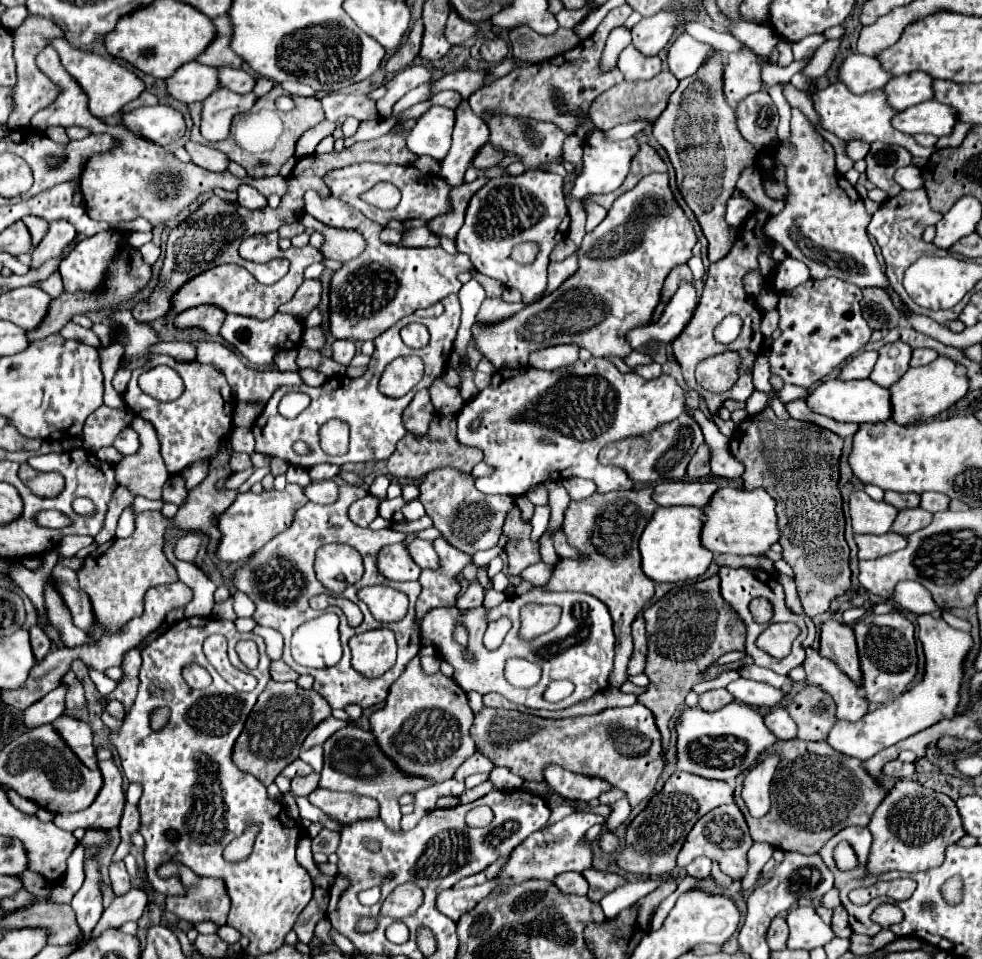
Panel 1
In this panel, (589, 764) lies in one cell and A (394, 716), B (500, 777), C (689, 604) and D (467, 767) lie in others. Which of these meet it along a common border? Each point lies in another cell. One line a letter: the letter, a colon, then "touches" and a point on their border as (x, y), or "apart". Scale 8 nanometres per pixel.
A: touches (470, 734)
B: touches (511, 771)
C: touches (654, 722)
D: touches (486, 757)

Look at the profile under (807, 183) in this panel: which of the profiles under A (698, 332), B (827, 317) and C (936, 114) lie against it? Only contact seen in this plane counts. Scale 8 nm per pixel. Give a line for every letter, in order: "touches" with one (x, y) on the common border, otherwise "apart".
A: touches (764, 233)
B: touches (839, 279)
C: apart

